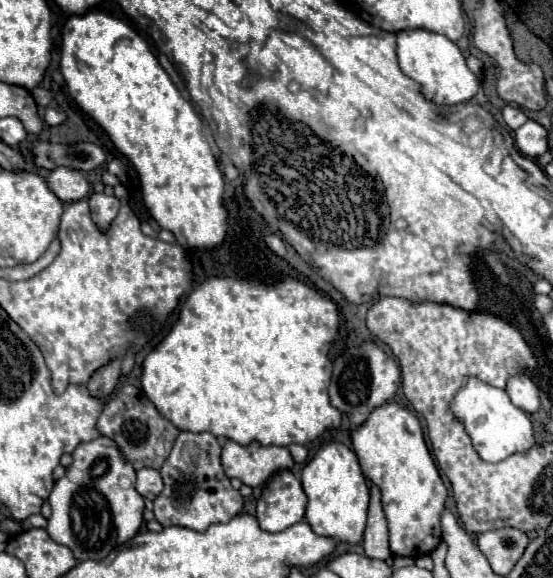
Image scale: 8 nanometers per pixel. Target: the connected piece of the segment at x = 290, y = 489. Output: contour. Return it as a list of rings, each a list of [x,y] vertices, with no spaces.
[[[283,470],[263,488],[257,502],[257,522],[265,532],[281,532],[303,520],[305,504],[307,496],[301,482],[289,470]]]

